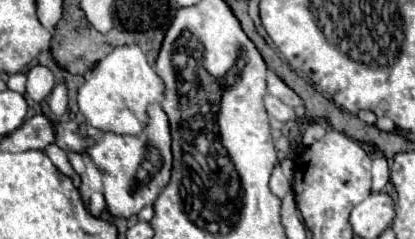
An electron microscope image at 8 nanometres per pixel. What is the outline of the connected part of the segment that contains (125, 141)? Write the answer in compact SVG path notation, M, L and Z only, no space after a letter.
M159 104L147 108L147 126L135 136L121 136L107 132L91 146L85 148L85 154L99 168L103 178L103 196L107 210L113 218L135 216L141 208L151 206L155 196L167 186L171 174L171 134L167 124L167 114Z

